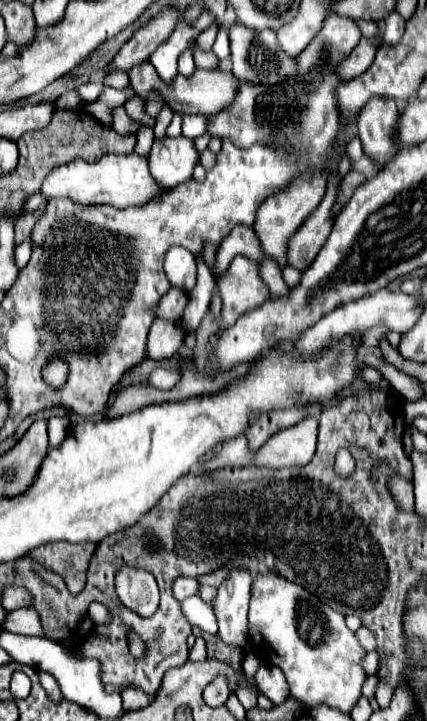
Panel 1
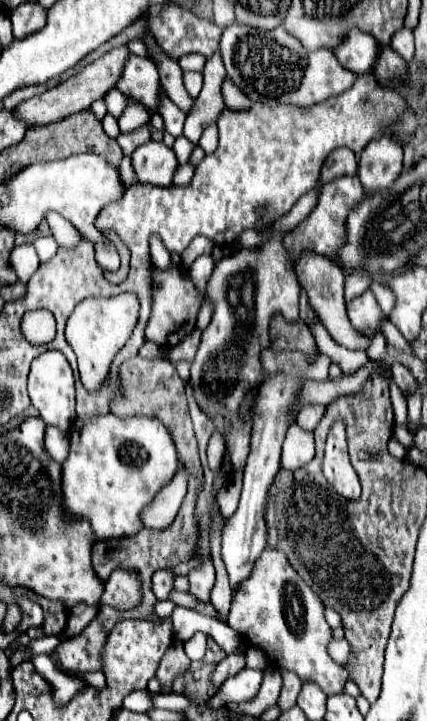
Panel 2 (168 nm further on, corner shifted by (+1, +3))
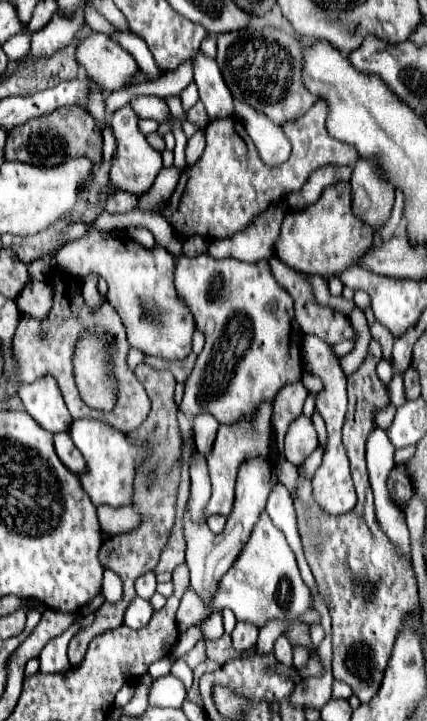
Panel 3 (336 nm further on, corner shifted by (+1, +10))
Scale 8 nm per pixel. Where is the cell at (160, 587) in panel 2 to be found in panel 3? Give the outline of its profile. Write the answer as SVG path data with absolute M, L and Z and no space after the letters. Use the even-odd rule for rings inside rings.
M154 572L142 574L142 576L134 582L134 588L136 588L136 596L148 600L148 598L156 592L156 574L154 574Z

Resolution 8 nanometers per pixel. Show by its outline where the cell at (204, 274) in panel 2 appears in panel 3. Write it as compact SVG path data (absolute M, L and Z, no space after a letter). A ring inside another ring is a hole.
M270 206L266 212L256 216L250 226L246 226L242 232L236 232L232 238L212 240L208 254L212 258L236 258L242 262L272 258L284 212L286 210L282 206Z

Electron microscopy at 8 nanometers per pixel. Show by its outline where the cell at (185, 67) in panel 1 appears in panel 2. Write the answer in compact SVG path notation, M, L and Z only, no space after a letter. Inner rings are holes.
M184 71L184 87L190 93L190 97L196 97L202 89L202 73L198 71Z

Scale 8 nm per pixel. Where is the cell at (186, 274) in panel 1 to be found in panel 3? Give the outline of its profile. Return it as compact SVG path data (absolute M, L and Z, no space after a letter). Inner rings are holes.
M128 228L126 232L128 232L128 236L132 240L140 242L142 246L156 246L156 240L154 240L154 236L152 236L152 232L148 228Z

